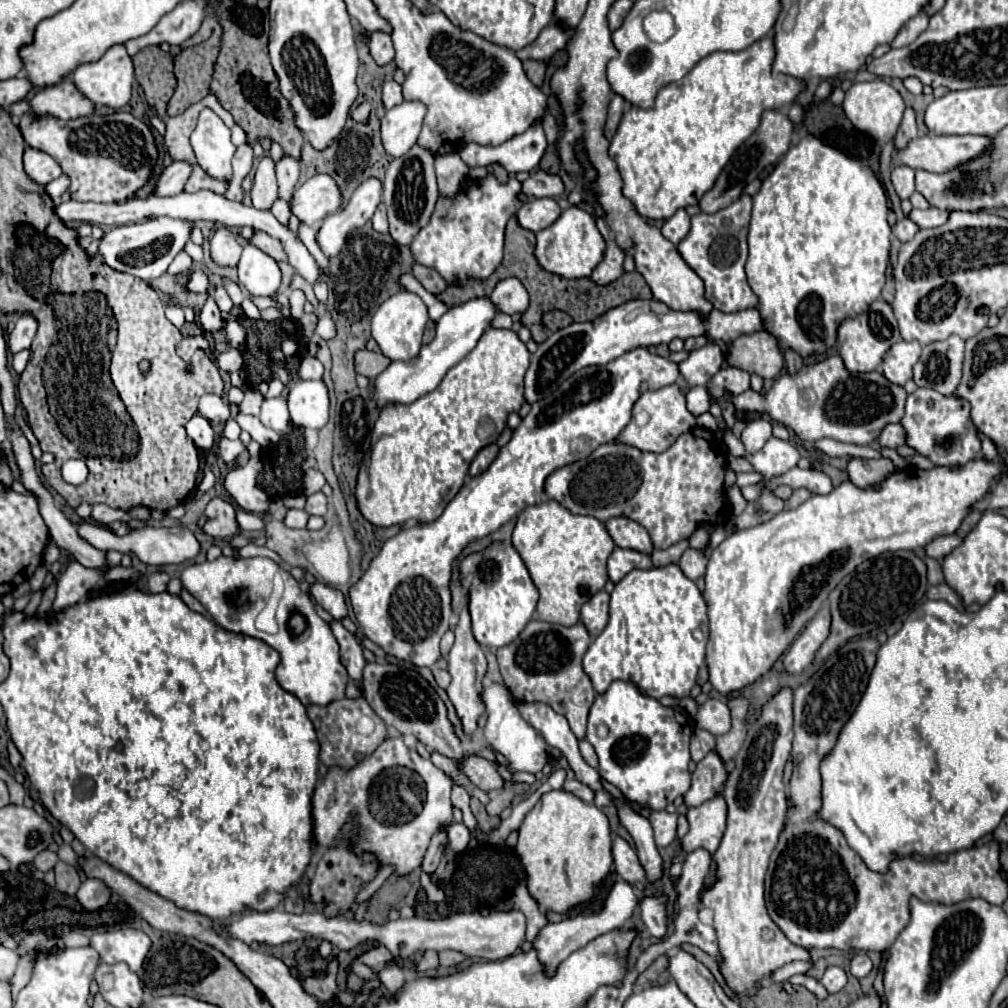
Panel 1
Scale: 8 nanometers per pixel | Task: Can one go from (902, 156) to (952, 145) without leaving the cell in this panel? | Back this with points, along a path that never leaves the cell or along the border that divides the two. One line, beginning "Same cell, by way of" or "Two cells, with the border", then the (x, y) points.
Same cell, by way of (942, 163)

